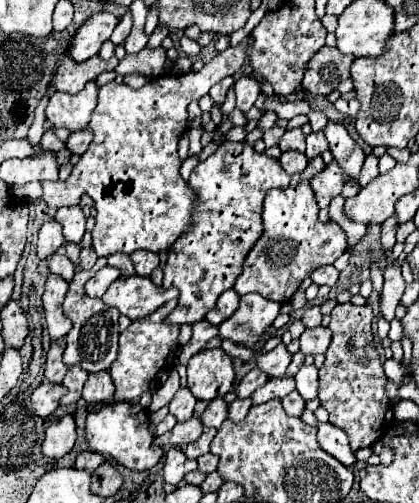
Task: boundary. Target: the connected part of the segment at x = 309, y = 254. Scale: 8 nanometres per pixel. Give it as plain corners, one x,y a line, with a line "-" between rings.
300,181
296,187
270,189
264,199
262,225
264,231
246,255
242,273
236,279
234,291
238,295
260,293
266,299
288,303
312,271
334,263
344,251
348,251
344,229
334,221
318,221
318,203
308,181

